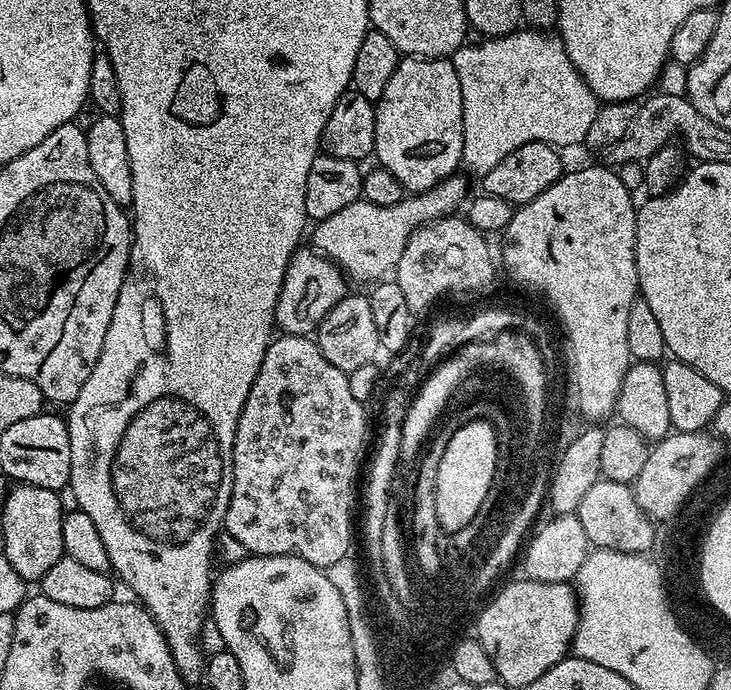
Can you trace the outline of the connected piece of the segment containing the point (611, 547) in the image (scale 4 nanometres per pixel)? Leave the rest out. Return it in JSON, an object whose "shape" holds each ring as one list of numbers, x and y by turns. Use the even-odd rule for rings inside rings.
{"shape":[[599,478,582,494,582,502,575,510,576,516,586,532,586,538,593,549,605,552,646,552,655,538,653,521,641,510,636,502,636,493,628,484]]}

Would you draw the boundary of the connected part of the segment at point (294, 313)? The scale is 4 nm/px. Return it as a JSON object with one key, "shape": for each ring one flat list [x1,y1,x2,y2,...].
{"shape":[[315,247,297,248,286,266,282,290,278,294,275,327,289,336,312,336,332,308,345,297,348,287,349,281,340,271,339,264,329,260,323,252,317,252]]}

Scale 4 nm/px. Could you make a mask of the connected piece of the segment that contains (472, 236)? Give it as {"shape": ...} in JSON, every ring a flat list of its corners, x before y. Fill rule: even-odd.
{"shape":[[460,214,444,216,416,229,394,269,394,280,402,288,406,303,416,318,426,315,439,300,468,304,491,290,498,264,492,261,488,240,485,233]]}

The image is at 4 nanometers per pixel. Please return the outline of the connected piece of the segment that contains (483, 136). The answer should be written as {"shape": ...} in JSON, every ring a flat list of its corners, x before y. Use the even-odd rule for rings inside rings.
{"shape":[[535,30,511,32,508,36,484,38,479,42,481,44,469,43,459,48,450,57,458,74,458,86,462,86,463,163,469,164,477,172,477,177,490,174,506,154,514,154,514,150,518,150,518,146,526,146,526,142,551,144,557,150,565,150,571,144,584,144,590,122,594,122,598,101,570,62,564,43,555,35]]}

